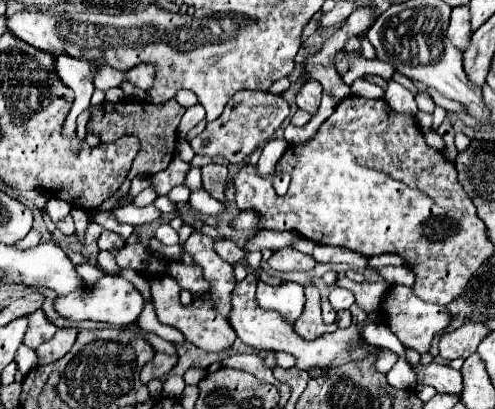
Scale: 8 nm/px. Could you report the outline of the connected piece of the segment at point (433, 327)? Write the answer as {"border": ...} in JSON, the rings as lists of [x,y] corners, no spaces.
{"border":[[[391,285],[381,309],[379,309],[381,317],[385,317],[385,325],[399,337],[399,341],[403,343],[403,347],[417,351],[419,355],[427,353],[431,347],[431,341],[437,333],[441,333],[443,329],[449,327],[453,315],[447,311],[447,307],[443,305],[433,305],[433,303],[425,303],[423,299],[419,299],[417,295],[413,295],[411,287],[405,285]]]}

